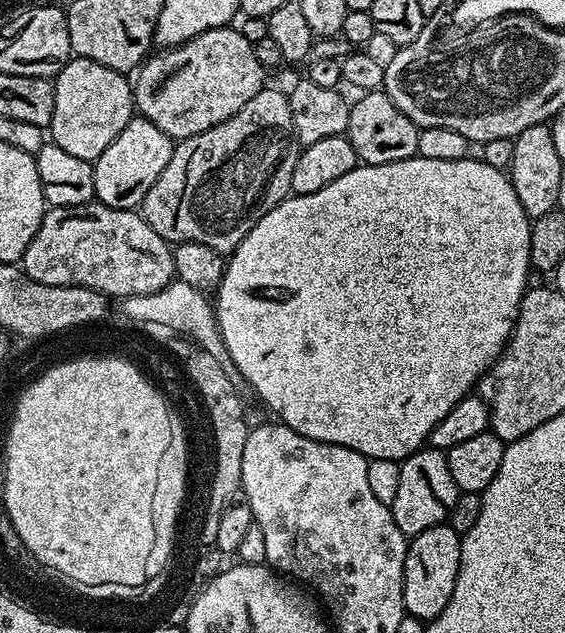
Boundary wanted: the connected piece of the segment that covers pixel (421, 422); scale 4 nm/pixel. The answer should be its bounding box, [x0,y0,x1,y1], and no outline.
[213,157,533,461]

